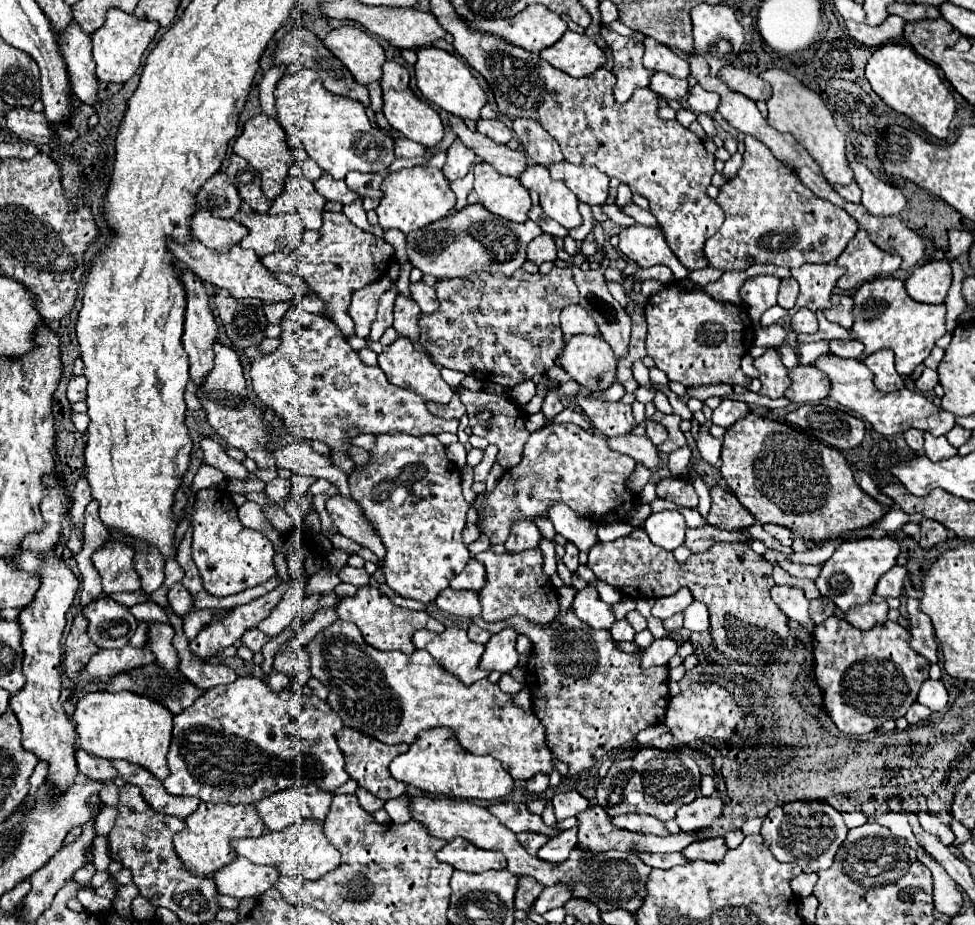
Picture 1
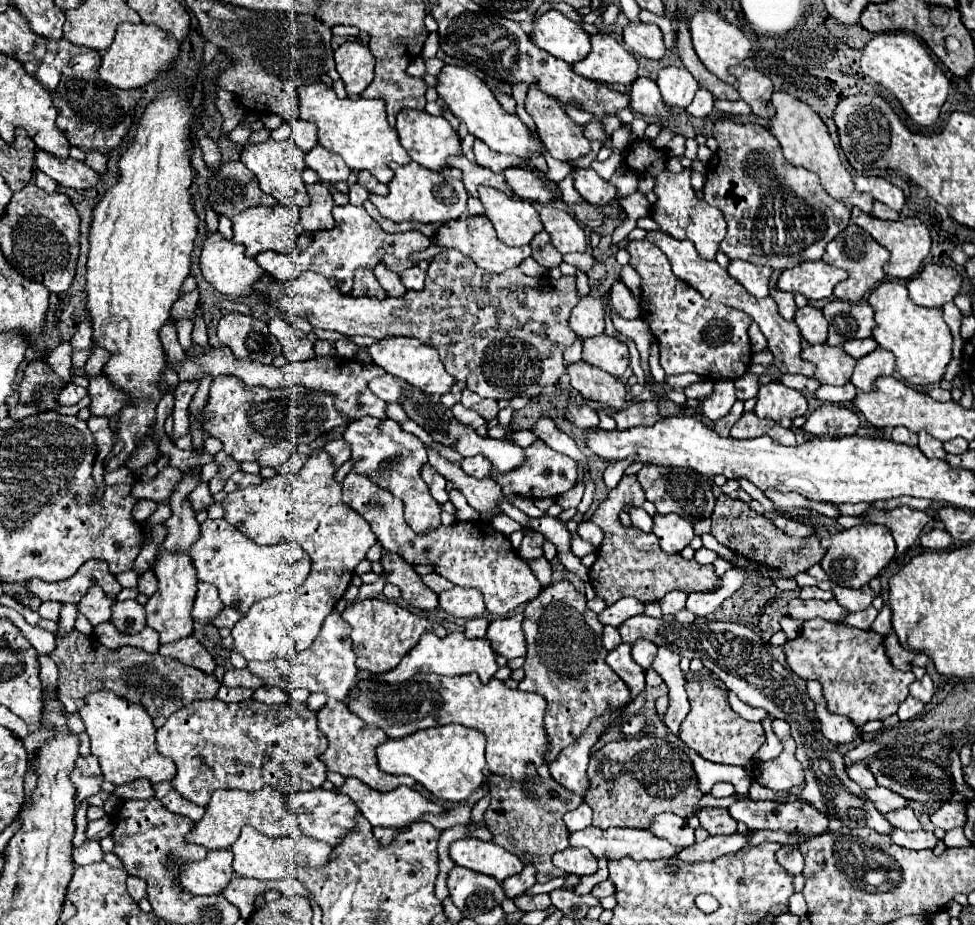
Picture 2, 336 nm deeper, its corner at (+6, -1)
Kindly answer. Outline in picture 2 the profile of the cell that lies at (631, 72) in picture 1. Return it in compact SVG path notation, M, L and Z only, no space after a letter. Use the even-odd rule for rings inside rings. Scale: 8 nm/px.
M637 78L633 84L631 84L631 108L637 112L637 114L643 114L643 116L657 116L657 118L667 118L669 112L661 100L661 94L659 94L659 88L657 88L657 82L651 80L651 78Z

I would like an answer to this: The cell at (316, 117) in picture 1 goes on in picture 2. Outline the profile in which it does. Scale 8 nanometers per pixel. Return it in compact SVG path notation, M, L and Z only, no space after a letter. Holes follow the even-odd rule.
M319 82L297 88L299 92L299 118L305 122L317 124L319 130L319 144L343 158L343 162L353 170L367 170L373 174L379 182L387 184L393 178L393 172L389 168L391 162L397 164L409 164L411 158L407 150L401 146L397 130L389 126L385 116L385 104L383 100L367 100L367 98L337 98L331 86Z

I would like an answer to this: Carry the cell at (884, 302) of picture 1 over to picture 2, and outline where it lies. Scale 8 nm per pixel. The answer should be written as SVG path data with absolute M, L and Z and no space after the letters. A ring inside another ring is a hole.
M883 282L871 290L867 300L875 312L873 340L895 354L899 376L913 386L929 386L943 380L951 360L951 332L943 320L941 308L923 308L909 300L901 282Z

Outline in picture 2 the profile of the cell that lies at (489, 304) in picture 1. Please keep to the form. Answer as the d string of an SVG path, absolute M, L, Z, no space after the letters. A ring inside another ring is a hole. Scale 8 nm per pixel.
M443 250L441 254L437 254L431 262L431 274L427 274L425 278L425 288L419 290L419 292L407 292L403 298L385 298L383 302L379 300L373 300L373 298L353 298L353 296L345 296L341 294L337 288L329 286L327 278L321 276L321 274L315 274L311 270L303 272L297 280L293 282L279 282L279 280L273 280L269 274L267 276L261 276L257 280L257 284L253 286L253 292L263 296L265 302L279 310L281 314L287 314L287 312L293 312L297 316L303 316L305 320L311 322L311 326L315 328L323 328L323 330L335 330L335 332L341 332L341 334L347 334L347 336L373 336L377 340L383 340L383 338L397 338L397 336L415 336L417 340L421 340L423 344L435 348L441 356L441 362L445 366L445 370L457 380L461 382L463 386L467 386L469 390L485 396L485 398L495 398L495 400L511 400L511 398L517 398L517 396L537 396L541 394L541 390L545 386L553 386L561 374L565 374L565 362L563 362L563 350L569 348L573 344L573 340L577 338L569 326L567 326L567 320L569 320L569 314L573 310L573 306L579 302L579 294L577 294L577 286L575 286L575 278L573 276L561 276L561 278L551 278L551 276L539 276L539 278L531 278L531 276L525 276L519 268L509 268L505 270L503 274L495 274L495 272L487 272L487 270L481 270L475 266L475 262L469 262L469 258L461 256L457 250Z

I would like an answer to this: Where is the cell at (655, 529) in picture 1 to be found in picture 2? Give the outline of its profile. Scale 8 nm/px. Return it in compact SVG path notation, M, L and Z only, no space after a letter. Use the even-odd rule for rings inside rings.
M655 514L653 516L653 534L659 538L661 550L669 554L681 552L693 538L693 526L679 514Z

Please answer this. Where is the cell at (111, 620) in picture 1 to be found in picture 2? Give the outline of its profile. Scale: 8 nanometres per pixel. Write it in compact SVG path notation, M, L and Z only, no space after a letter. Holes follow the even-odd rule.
M125 600L115 602L111 608L111 622L121 634L139 634L145 624L145 610L137 600Z

